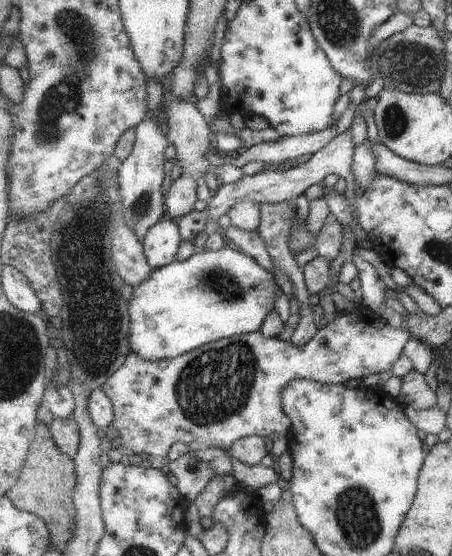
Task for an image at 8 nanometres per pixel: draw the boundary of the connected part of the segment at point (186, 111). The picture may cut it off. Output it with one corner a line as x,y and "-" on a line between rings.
176,99
169,104
167,111
168,138
170,144
175,147
177,162
181,167
182,176
188,175
198,178
206,174
206,172
214,173
216,167
210,164
208,158
206,158
208,152
215,151
213,136
210,133
208,122
200,114
200,110
192,102

